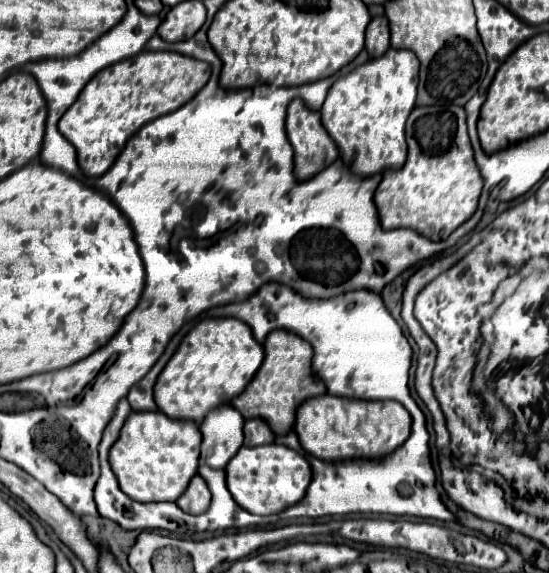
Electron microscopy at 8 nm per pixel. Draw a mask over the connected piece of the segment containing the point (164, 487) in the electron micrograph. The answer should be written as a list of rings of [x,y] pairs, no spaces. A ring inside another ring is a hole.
[[[159,410],[157,412],[131,412],[127,422],[121,428],[119,440],[111,448],[109,462],[119,480],[121,490],[131,500],[135,502],[175,502],[185,492],[191,478],[197,474],[199,446],[201,446],[201,430],[195,422],[167,418]]]

